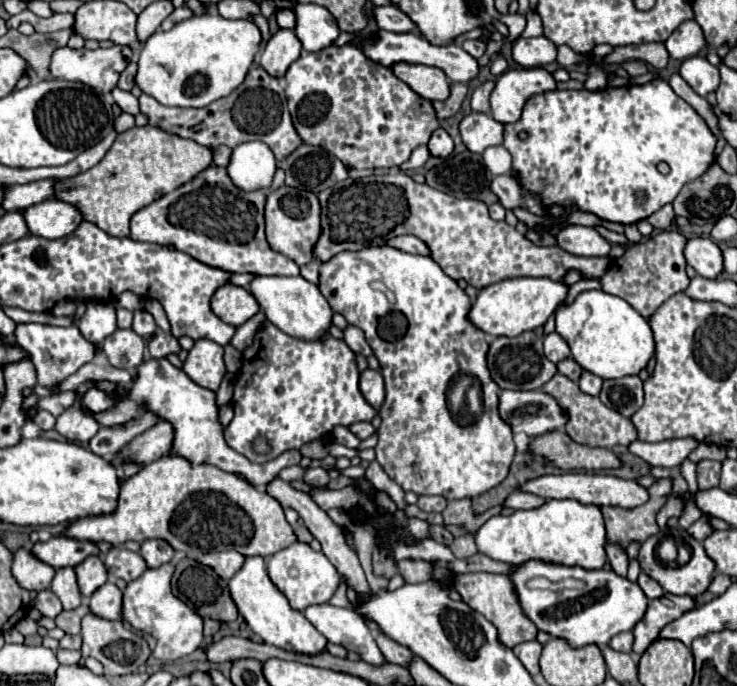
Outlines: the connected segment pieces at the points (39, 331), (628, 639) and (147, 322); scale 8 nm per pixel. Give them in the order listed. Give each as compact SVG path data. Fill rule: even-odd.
M16 324L16 342L30 352L32 364L36 368L38 384L46 388L56 388L64 378L74 374L82 364L94 360L94 344L88 342L76 326L46 326L46 324Z
M620 632L618 636L614 636L610 640L610 646L614 650L620 650L620 652L632 652L632 642L634 642L634 634L632 632Z
M136 310L136 312L134 312L134 324L132 324L132 330L148 342L148 340L158 332L158 326L156 326L154 318L152 318L146 310Z

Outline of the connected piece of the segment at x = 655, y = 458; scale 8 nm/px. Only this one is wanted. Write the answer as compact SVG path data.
M674 438L674 440L666 440L666 442L642 442L642 440L634 440L628 448L634 456L646 460L652 466L664 466L664 468L674 468L678 466L678 460L682 464L682 460L688 458L688 454L698 446L698 442L694 438Z

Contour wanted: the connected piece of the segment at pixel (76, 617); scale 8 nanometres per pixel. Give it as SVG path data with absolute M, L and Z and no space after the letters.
M80 604L78 608L68 610L68 612L60 612L56 616L56 626L62 628L66 634L78 634L80 632L82 616L86 616L88 612L90 612L90 608L86 604Z

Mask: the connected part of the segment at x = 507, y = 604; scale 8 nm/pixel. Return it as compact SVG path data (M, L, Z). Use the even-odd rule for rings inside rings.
M490 572L452 574L452 588L460 594L462 602L466 602L472 610L480 612L484 618L488 618L498 628L500 640L508 648L514 648L516 644L536 638L536 624L532 620L526 620L526 616L522 616L522 608L518 604L518 594L516 594L516 588L510 580L510 576L490 574Z

